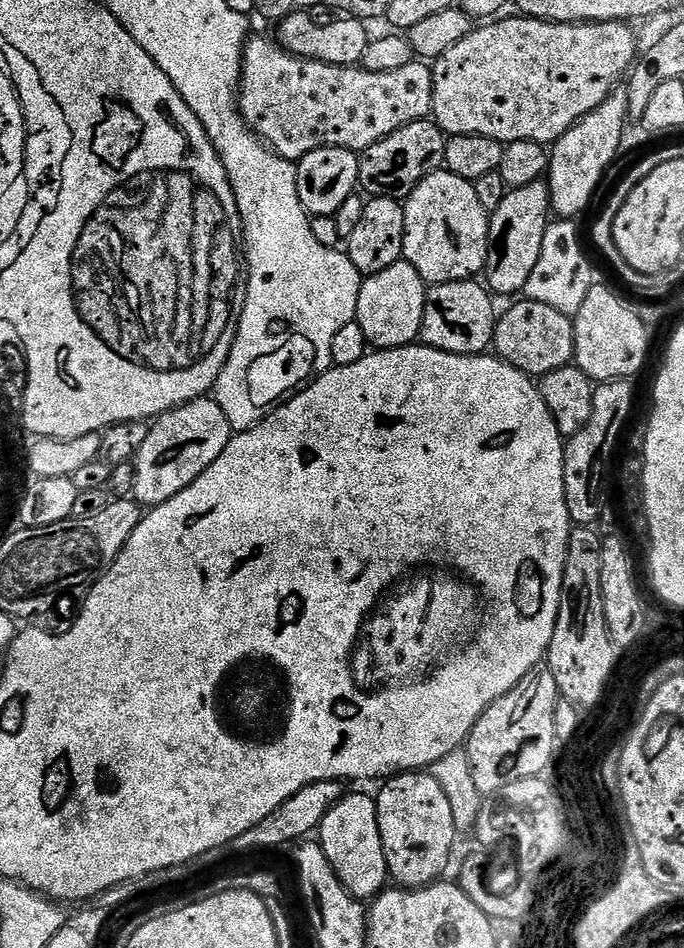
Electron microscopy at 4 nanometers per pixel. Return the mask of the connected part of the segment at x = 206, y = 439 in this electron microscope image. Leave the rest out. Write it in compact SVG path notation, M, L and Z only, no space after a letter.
M214 398L191 400L157 416L151 421L146 442L142 442L142 450L138 450L134 461L136 481L132 484L131 495L136 503L155 506L186 490L186 486L226 450L233 435L234 429Z

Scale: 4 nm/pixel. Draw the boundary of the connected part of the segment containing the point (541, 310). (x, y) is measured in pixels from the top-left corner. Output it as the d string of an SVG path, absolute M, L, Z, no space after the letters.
M517 299L510 304L509 311L497 319L493 349L500 359L510 362L528 376L545 376L546 373L567 367L575 359L572 321L564 312L546 306L546 302Z

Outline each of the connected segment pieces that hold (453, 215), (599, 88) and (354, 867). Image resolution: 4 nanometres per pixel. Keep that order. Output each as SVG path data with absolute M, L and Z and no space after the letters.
M441 170L422 178L404 205L403 259L418 270L425 285L458 282L479 277L488 261L490 213L478 202L473 181Z
M515 18L516 20L497 19L488 22L485 28L473 27L472 32L462 42L450 46L446 54L442 54L435 61L432 68L432 81L434 82L434 94L432 95L431 119L436 121L448 136L461 136L462 134L474 134L494 138L504 144L513 144L519 140L538 142L545 146L555 144L562 134L566 134L583 116L590 114L596 107L606 99L617 87L616 84L627 77L631 67L638 59L638 47L636 48L636 36L631 32L627 23L615 20L614 22L602 22L601 24L551 24L549 20L530 20L527 18Z
M356 792L353 796L341 796L340 801L328 811L326 818L322 818L318 829L318 843L326 858L330 858L334 874L340 879L342 886L346 886L349 894L368 902L385 891L390 877L382 846L382 834L378 830L376 801L371 795L363 796Z

